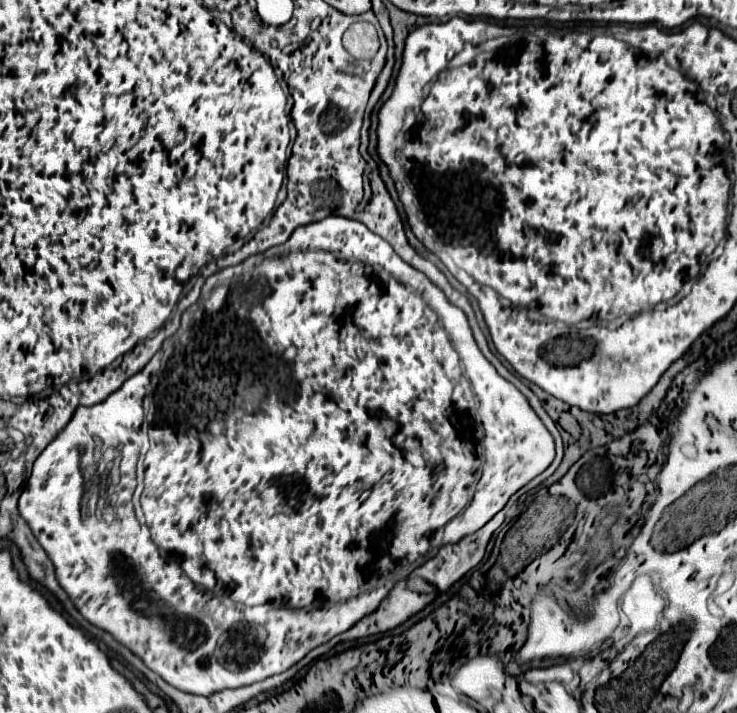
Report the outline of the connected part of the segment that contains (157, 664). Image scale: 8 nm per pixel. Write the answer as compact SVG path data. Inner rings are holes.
M330 215L330 217L322 219L322 221L316 221L316 223L310 223L310 225L302 225L302 227L298 227L298 229L290 235L290 239L288 239L286 243L282 243L282 245L278 245L278 247L272 247L272 249L268 249L268 251L262 253L262 255L252 255L252 257L246 259L244 263L240 263L240 265L236 265L236 267L226 267L226 269L214 273L212 277L208 277L206 283L204 283L204 293L202 293L202 297L210 297L210 301L198 301L196 305L190 307L190 309L192 309L192 315L194 315L194 317L192 317L192 329L194 329L194 331L184 331L184 327L180 327L172 337L168 337L168 339L164 341L162 349L153 356L150 362L137 374L124 381L124 385L122 385L116 393L108 395L102 403L96 403L96 405L92 405L92 407L78 407L78 409L76 409L76 413L74 413L72 421L66 425L66 429L64 429L64 431L62 431L62 433L60 433L60 435L44 449L44 453L38 455L38 459L34 461L34 469L32 469L30 479L28 479L28 487L22 491L22 495L20 495L20 499L18 499L18 511L20 511L22 519L28 523L28 527L32 529L32 533L34 533L34 537L38 539L38 543L42 545L42 549L46 551L48 559L52 561L58 583L60 583L62 589L68 593L68 597L72 599L74 607L82 613L82 617L84 617L86 621L90 621L94 627L98 627L98 629L110 633L118 643L122 643L122 645L124 645L126 649L130 649L136 657L140 657L148 669L152 669L154 673L158 673L158 675L160 675L166 683L170 683L172 687L176 687L176 689L180 689L180 691L186 691L186 693L194 693L194 695L212 695L212 693L222 691L222 689L228 689L228 687L244 687L244 685L262 681L262 679L266 679L266 677L270 677L270 675L282 673L282 671L286 671L290 665L294 665L296 661L300 661L310 649L314 649L314 647L322 645L324 641L332 639L334 635L344 633L346 629L350 629L350 625L354 625L354 621L358 621L358 617L362 617L362 613L370 613L370 609L376 609L376 607L378 607L378 601L382 601L382 597L386 597L386 593L390 591L390 585L392 585L396 579L406 577L416 565L420 565L420 563L428 557L428 549L430 549L430 541L428 541L428 539L430 539L430 535L432 535L436 529L444 527L442 543L456 543L456 541L460 541L462 537L466 537L466 535L470 535L470 533L476 533L482 525L486 525L486 523L488 523L488 521L490 521L490 519L492 519L492 517L508 503L508 499L510 499L520 487L524 487L530 479L534 479L538 473L542 473L542 471L552 463L552 459L554 459L554 441L552 441L552 435L548 433L548 429L546 429L546 427L542 425L542 421L538 419L538 415L536 415L536 413L532 411L532 407L528 405L526 397L524 397L510 381L506 381L504 377L500 377L498 371L494 369L494 365L482 355L482 351L478 349L478 345L476 345L476 341L474 341L474 335L472 335L472 329L470 329L470 325L468 325L468 319L466 319L464 311L458 309L456 305L452 305L452 303L448 301L448 297L446 297L446 295L444 295L444 293L442 293L442 291L440 291L426 275L422 275L418 269L414 269L412 265L408 265L406 261L402 261L402 259L394 253L394 249L392 249L382 237L374 235L374 233L372 233L364 223L360 223L360 221L346 219L346 217L340 217L340 215ZM294 249L302 249L302 251L306 251L306 249L322 249L322 251L330 251L330 253L322 253L322 251L306 251L306 253L302 253L302 251L294 251ZM196 355L198 355L198 379L194 379L194 359L196 359ZM96 437L102 441L102 445L96 445L96 447L94 447L94 465L110 465L110 481L106 481L106 489L104 489L102 477L98 477L98 473L94 473L94 481L90 481L90 477L86 477L86 473L82 473L82 467L80 467L80 463L82 463L82 453L86 453L86 447L92 447L94 443L98 443ZM141 495L142 509L144 509L144 517L146 517L148 529L145 528L145 525L141 520L143 515L137 515L140 510Z

